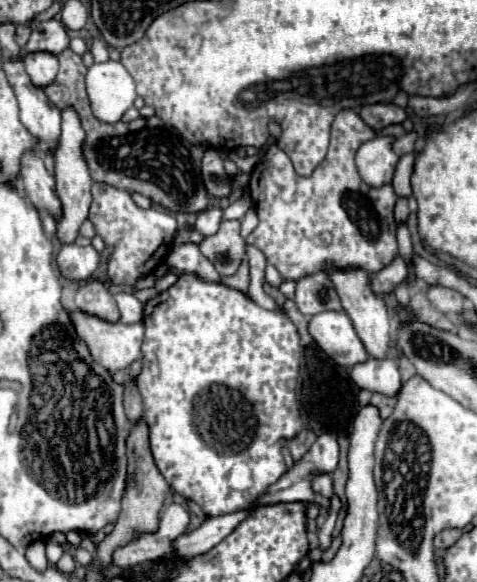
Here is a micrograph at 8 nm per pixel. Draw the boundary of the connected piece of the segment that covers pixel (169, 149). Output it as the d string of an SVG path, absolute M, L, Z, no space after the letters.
M65 49L59 55L59 75L53 85L45 87L45 95L61 111L67 107L77 109L77 115L85 129L83 157L89 165L91 179L131 193L141 193L169 211L203 211L209 203L209 197L201 183L201 159L205 149L201 145L189 143L177 129L163 123L159 117L139 117L129 123L119 121L113 125L95 119L85 93L85 73L87 67L83 65L81 57L71 49Z

